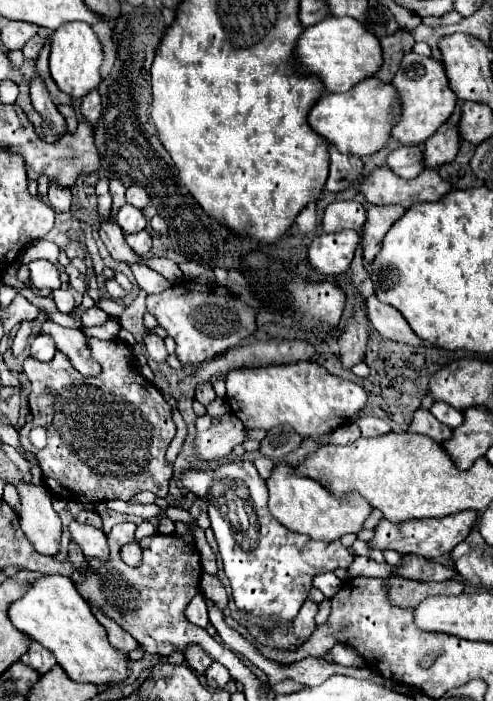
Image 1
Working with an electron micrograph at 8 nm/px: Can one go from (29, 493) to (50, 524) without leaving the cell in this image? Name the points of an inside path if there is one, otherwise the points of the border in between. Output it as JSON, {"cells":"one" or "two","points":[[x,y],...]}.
{"cells":"one","points":[[34,511]]}

